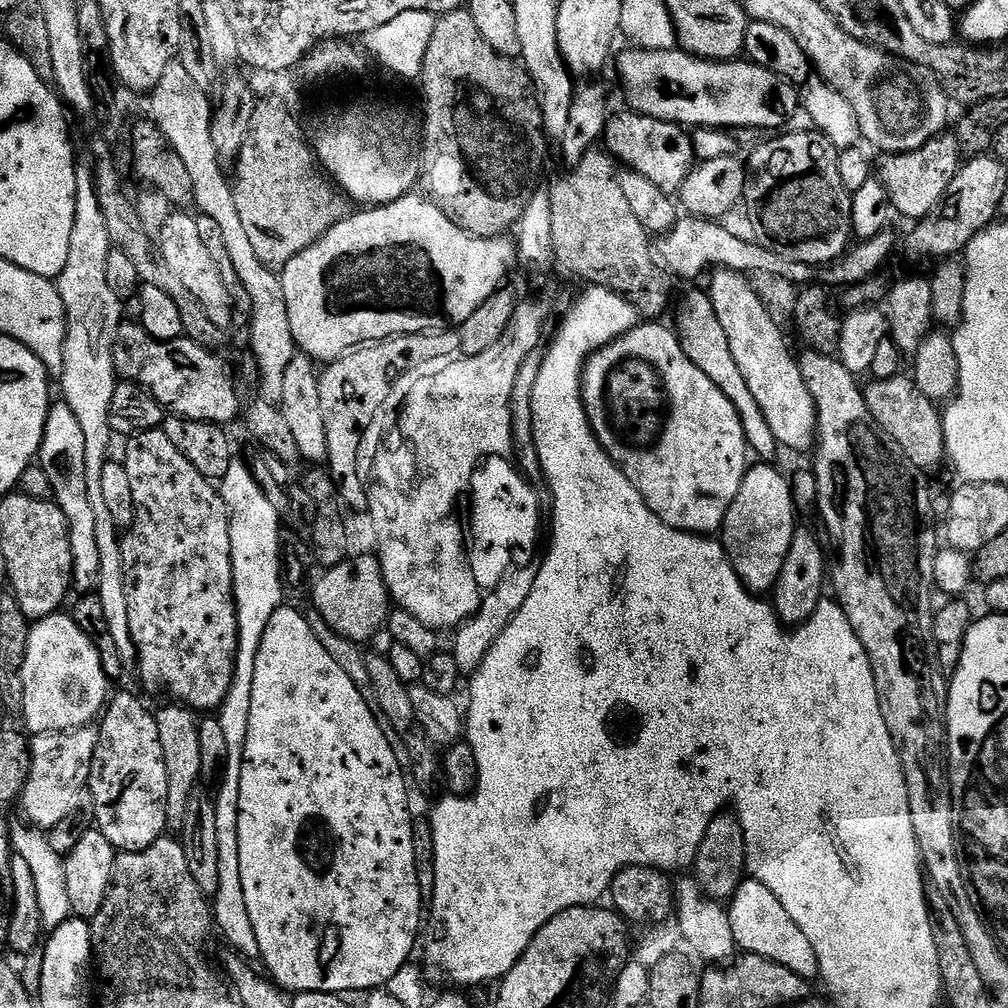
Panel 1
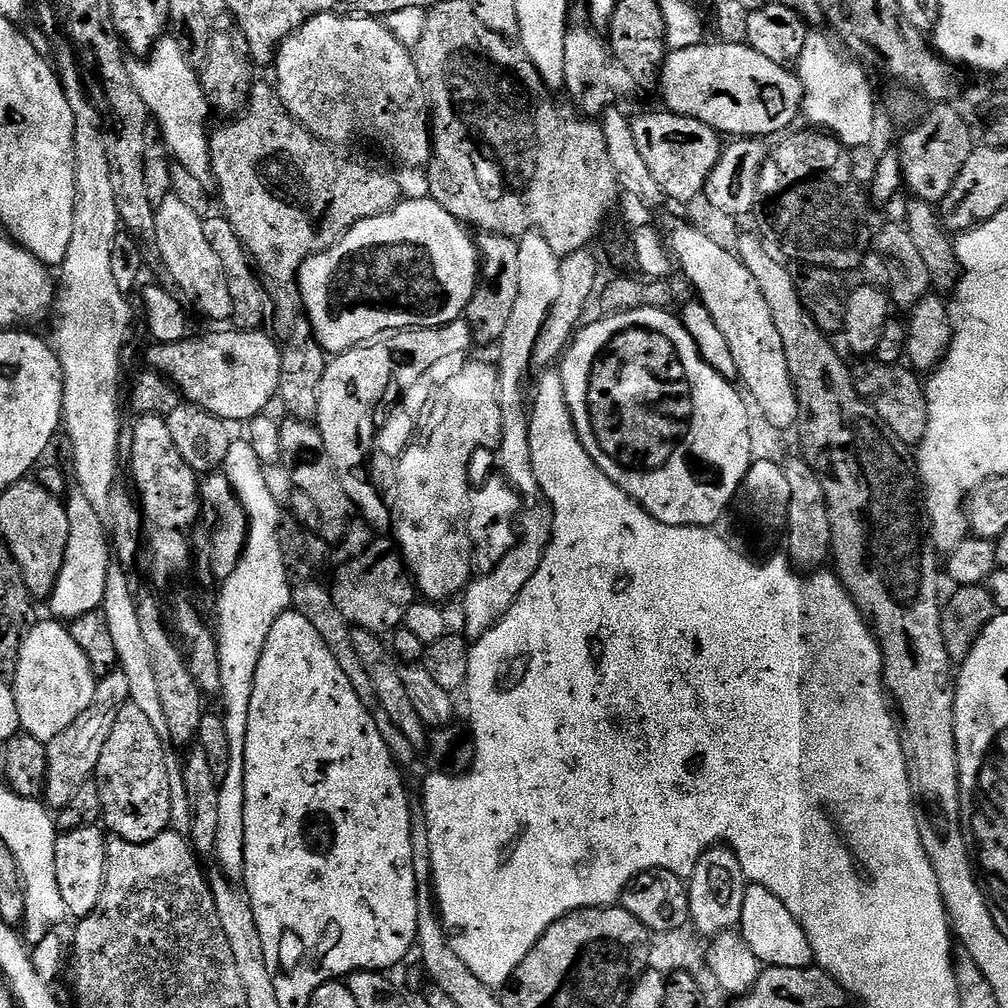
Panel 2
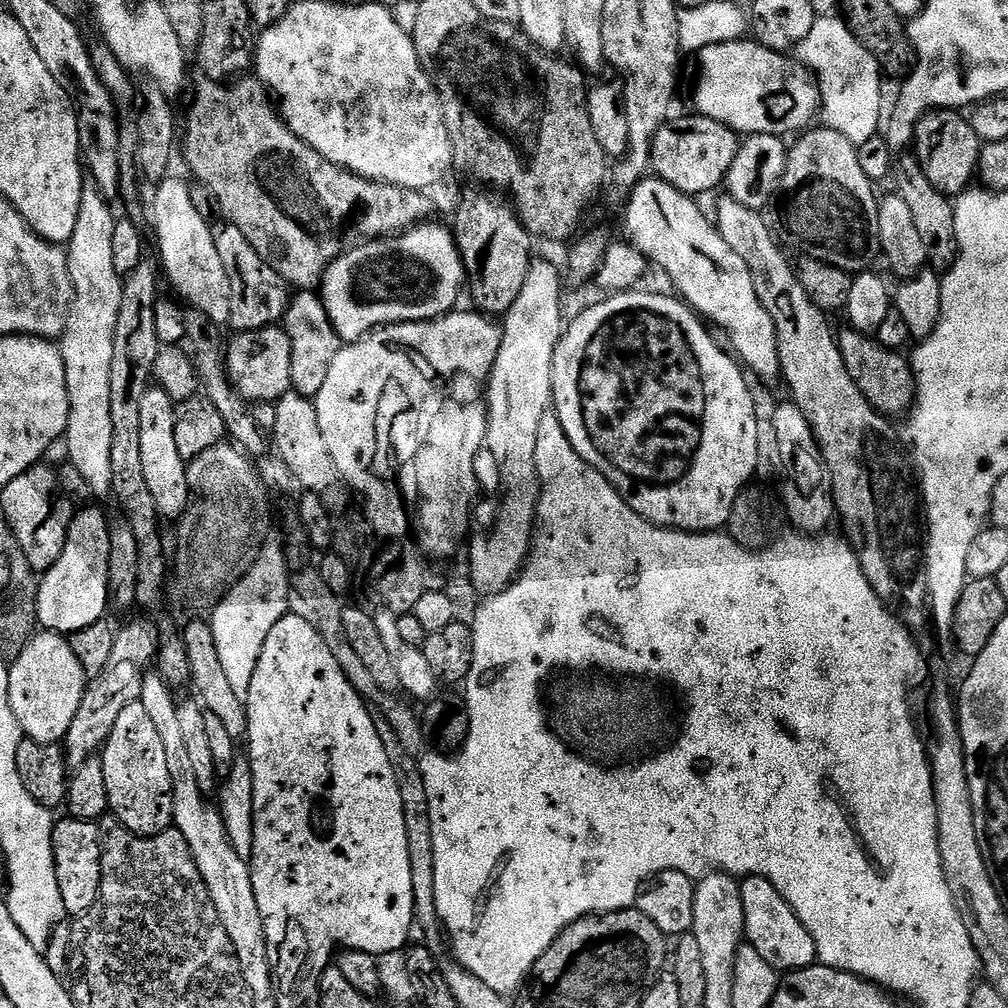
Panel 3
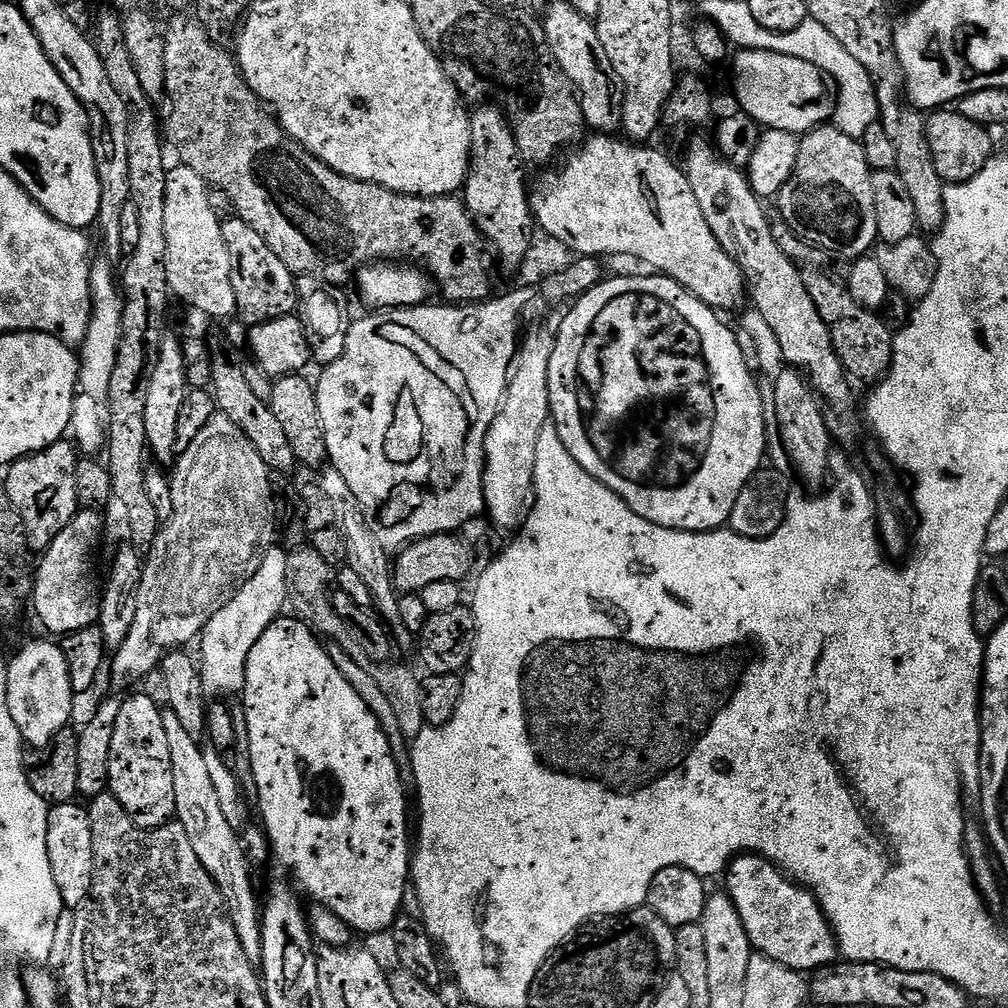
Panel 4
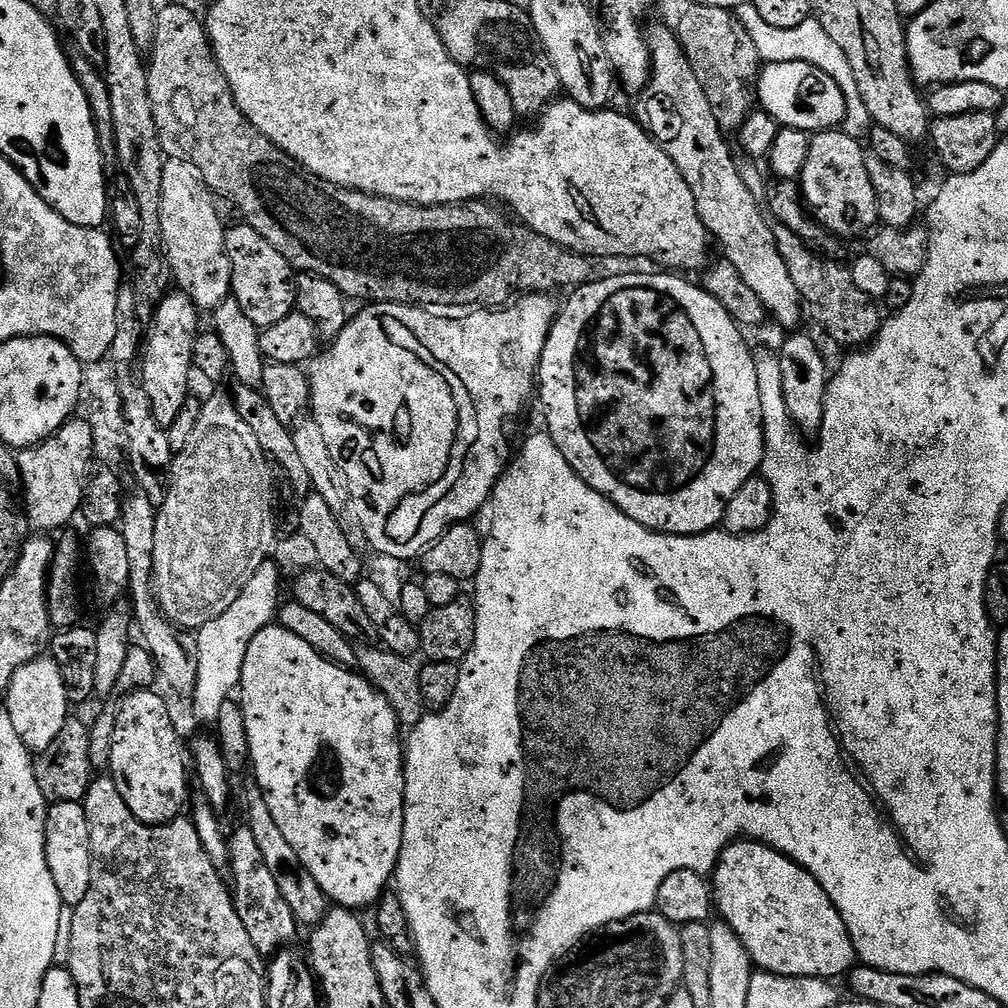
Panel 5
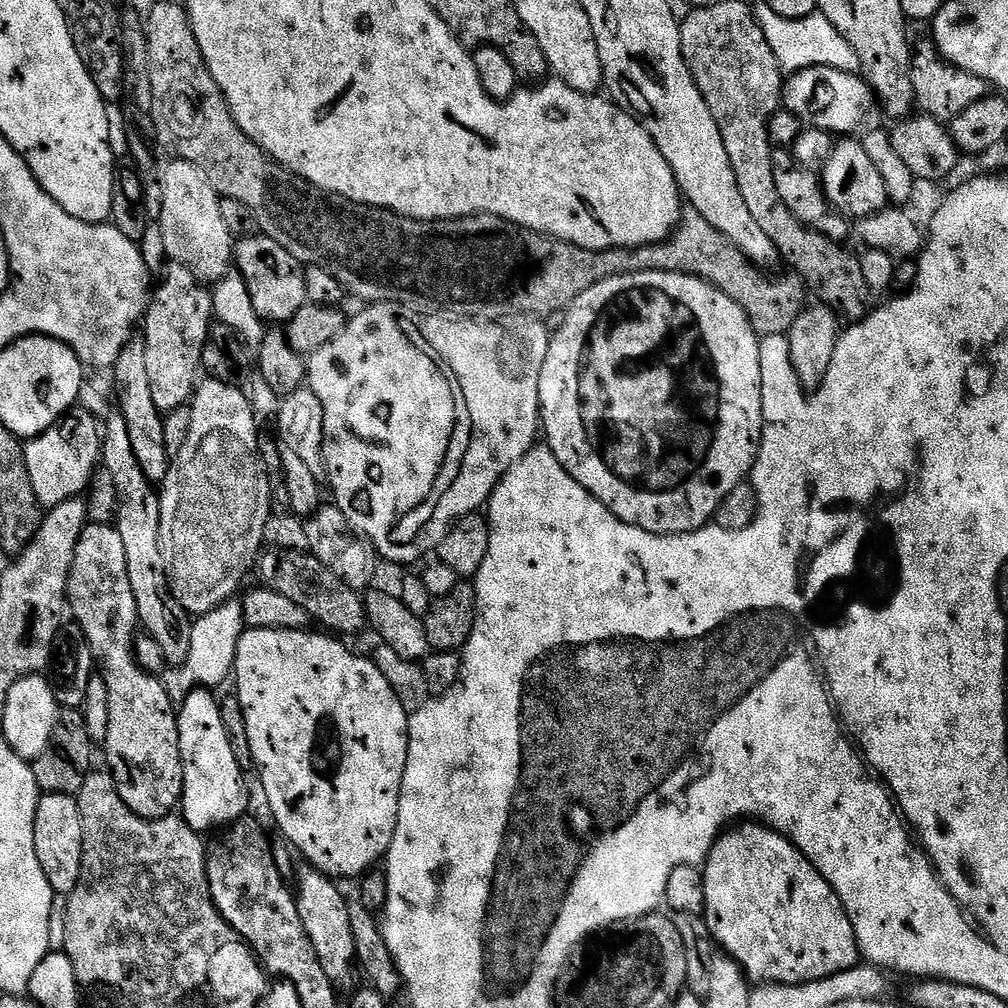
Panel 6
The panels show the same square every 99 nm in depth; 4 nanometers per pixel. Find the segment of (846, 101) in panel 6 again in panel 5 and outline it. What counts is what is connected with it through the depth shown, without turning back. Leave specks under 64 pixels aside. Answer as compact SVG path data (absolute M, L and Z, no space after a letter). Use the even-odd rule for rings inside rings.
M810 62L765 63L758 81L758 104L780 126L797 128L809 134L839 129L848 114L848 103L838 86L838 82L834 82L834 78L830 78L830 74L818 70L818 66L814 66Z

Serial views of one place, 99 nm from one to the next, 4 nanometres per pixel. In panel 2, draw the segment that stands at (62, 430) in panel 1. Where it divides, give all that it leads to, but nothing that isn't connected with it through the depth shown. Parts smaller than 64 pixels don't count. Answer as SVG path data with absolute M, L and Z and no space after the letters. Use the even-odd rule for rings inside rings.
M69 487L66 507L70 522L66 558L62 562L62 570L54 582L46 603L48 603L49 610L53 612L49 612L53 617L70 622L82 614L97 611L103 605L106 574L110 567L110 545L101 513L94 510L94 506L86 499L86 494L82 494L80 488Z

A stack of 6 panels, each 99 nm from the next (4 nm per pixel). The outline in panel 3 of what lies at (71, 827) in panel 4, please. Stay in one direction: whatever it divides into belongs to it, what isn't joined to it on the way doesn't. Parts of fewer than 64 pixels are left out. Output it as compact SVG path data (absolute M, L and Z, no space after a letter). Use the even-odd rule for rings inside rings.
M57 819L52 826L52 849L58 874L58 890L62 893L65 913L69 917L80 918L91 913L100 899L100 826L99 823L90 820L63 819Z

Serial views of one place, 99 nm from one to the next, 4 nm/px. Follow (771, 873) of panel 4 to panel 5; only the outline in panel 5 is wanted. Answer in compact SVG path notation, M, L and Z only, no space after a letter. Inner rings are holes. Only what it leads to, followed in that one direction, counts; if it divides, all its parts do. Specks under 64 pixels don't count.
M741 838L729 844L720 853L720 861L711 873L710 887L714 897L714 908L718 916L720 912L719 919L723 923L730 925L734 930L734 934L738 934L742 946L746 946L752 963L757 969L772 972L776 976L822 976L825 978L837 978L836 976L841 975L840 977L843 977L845 974L851 972L857 963L858 957L856 955L856 948L852 944L852 935L846 930L846 922L842 922L842 914L836 909L834 902L826 894L826 890L822 890L822 886L818 881L801 864L794 862L786 854L774 850L768 844L761 844L759 840L750 840L747 838Z

